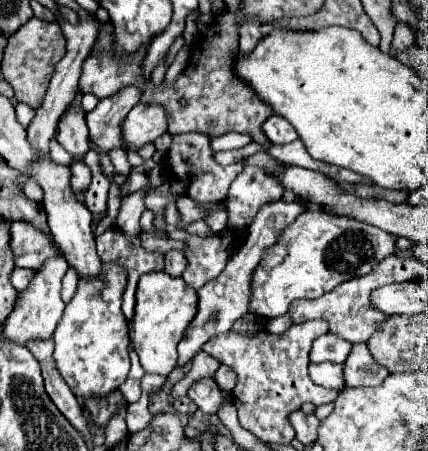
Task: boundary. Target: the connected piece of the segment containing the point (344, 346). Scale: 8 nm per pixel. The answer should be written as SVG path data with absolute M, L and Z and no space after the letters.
M332 333L320 335L318 339L314 339L312 343L312 351L310 351L310 361L312 363L344 363L348 353L350 353L352 345Z

